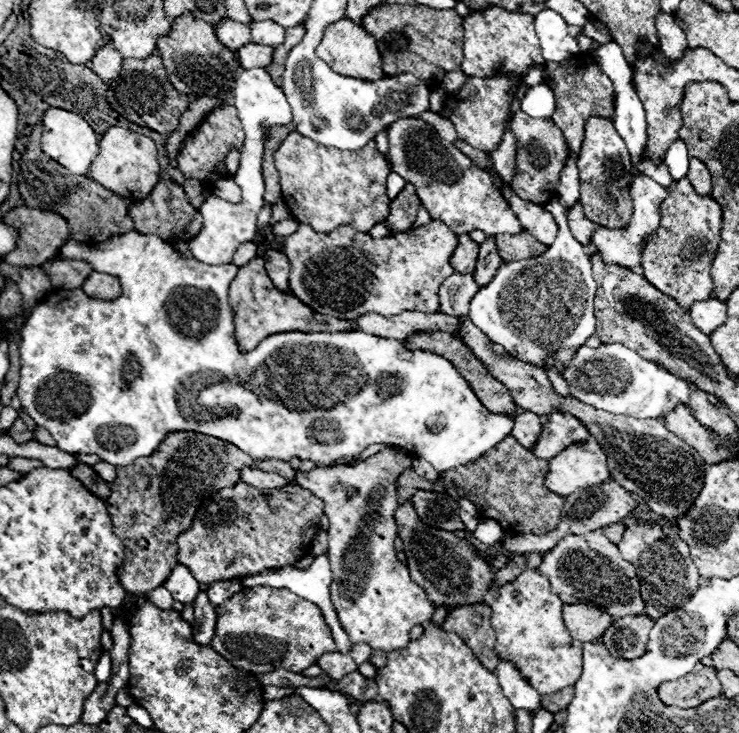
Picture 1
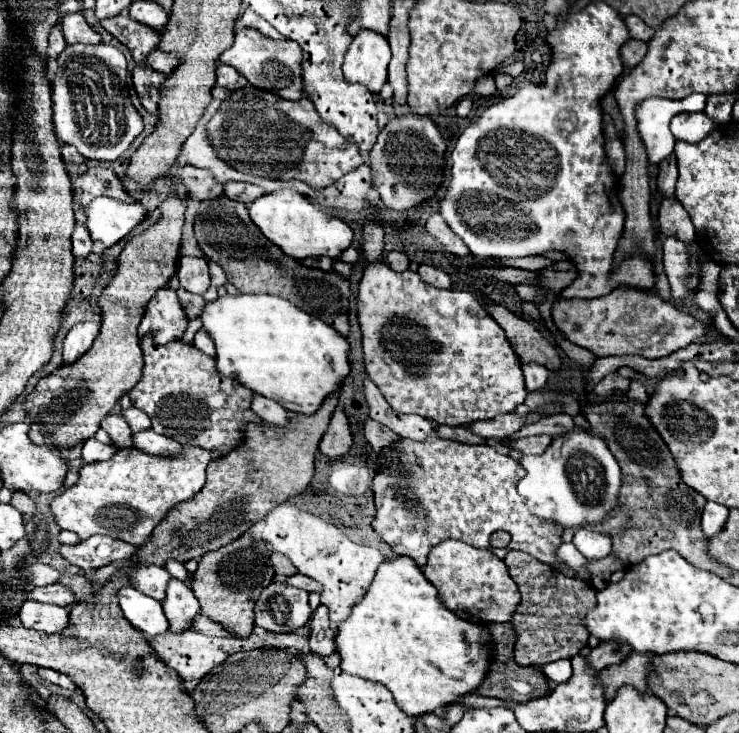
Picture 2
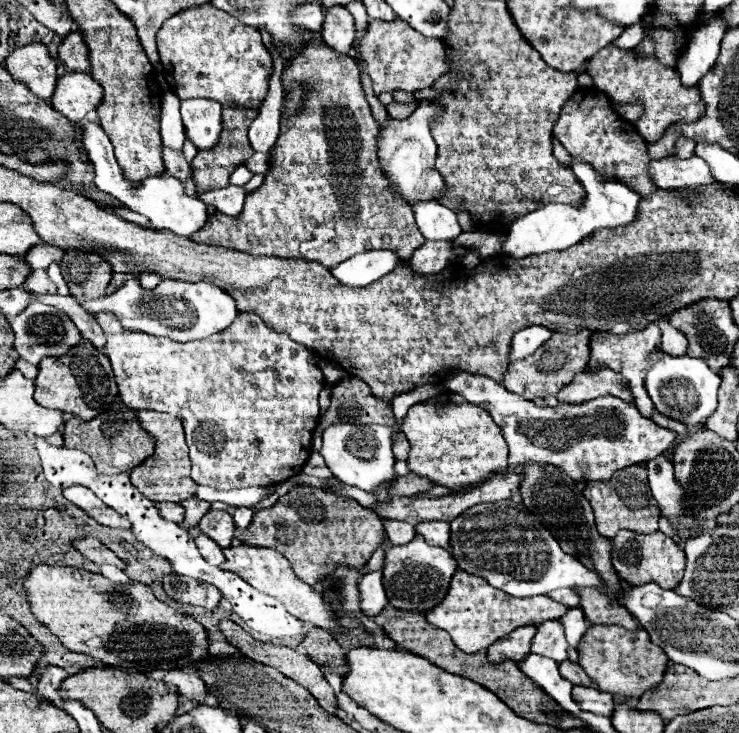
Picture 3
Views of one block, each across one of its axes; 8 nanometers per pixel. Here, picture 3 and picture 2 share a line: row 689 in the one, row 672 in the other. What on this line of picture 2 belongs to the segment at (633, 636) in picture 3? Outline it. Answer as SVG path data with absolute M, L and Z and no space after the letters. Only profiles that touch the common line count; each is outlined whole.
M632 652L620 664L614 664L614 666L608 666L606 670L600 670L598 684L604 690L604 698L612 700L616 696L616 692L626 684L634 686L638 692L646 694L652 658L654 658L654 654L650 654L650 652L644 652L644 654Z

